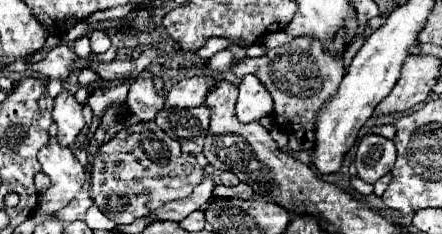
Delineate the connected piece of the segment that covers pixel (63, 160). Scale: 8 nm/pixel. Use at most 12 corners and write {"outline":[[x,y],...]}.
{"outline":[[57,142],[37,158],[51,186],[35,212],[55,214],[79,194],[87,170]]}

